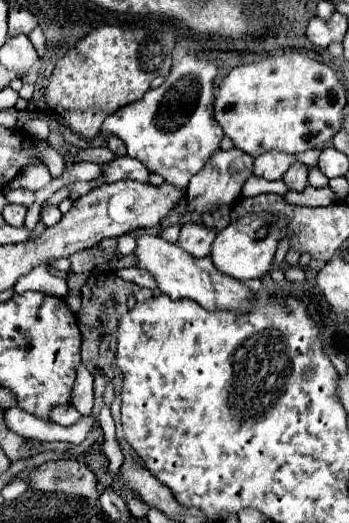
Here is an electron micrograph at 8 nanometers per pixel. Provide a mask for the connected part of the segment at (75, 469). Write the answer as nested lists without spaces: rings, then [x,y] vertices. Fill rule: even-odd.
[[[75,458],[45,462],[33,470],[31,488],[45,492],[63,492],[67,496],[83,496],[91,500],[99,500],[95,490],[97,478],[95,474]]]

